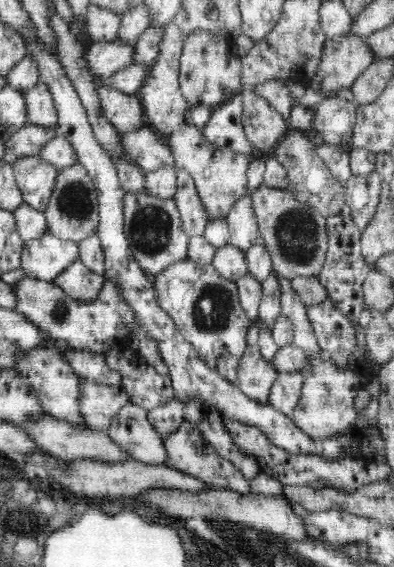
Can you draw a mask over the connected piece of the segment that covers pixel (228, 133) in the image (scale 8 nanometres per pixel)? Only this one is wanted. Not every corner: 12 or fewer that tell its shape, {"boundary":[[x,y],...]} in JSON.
{"boundary":[[240,92],[215,106],[201,133],[218,150],[250,154]]}

